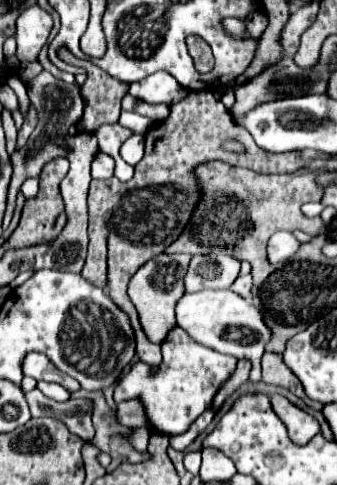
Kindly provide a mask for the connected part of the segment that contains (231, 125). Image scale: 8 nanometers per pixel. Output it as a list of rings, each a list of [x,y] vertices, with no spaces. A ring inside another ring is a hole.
[[[211,90],[191,91],[187,98],[171,106],[171,114],[167,120],[163,120],[159,126],[153,126],[145,136],[145,156],[135,166],[135,176],[129,182],[121,182],[116,177],[112,180],[92,179],[88,193],[89,216],[93,210],[105,210],[105,246],[109,248],[107,264],[107,290],[111,300],[129,316],[129,324],[135,332],[137,342],[137,356],[141,362],[149,364],[151,368],[161,366],[161,348],[157,344],[149,344],[145,334],[141,332],[141,324],[137,322],[135,306],[129,302],[129,296],[125,294],[129,278],[149,260],[161,254],[175,238],[181,234],[183,226],[187,224],[185,218],[189,218],[189,210],[195,208],[195,204],[183,204],[173,190],[181,190],[181,186],[191,186],[193,182],[193,166],[209,162],[209,160],[225,160],[227,164],[239,166],[243,162],[249,170],[261,172],[261,174],[281,174],[281,172],[295,172],[299,170],[305,160],[297,152],[285,152],[285,154],[273,154],[267,150],[261,150],[251,134],[231,119],[229,110],[221,101],[216,100]],[[227,140],[235,140],[243,144],[245,152],[227,152],[223,144]]]

